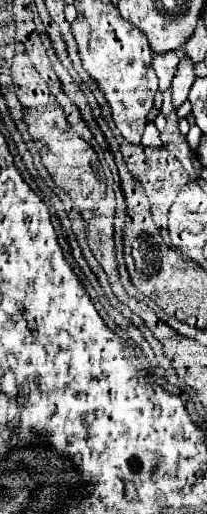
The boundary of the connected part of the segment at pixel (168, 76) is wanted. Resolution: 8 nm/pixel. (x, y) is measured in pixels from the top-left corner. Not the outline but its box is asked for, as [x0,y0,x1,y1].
[152,53,180,91]

